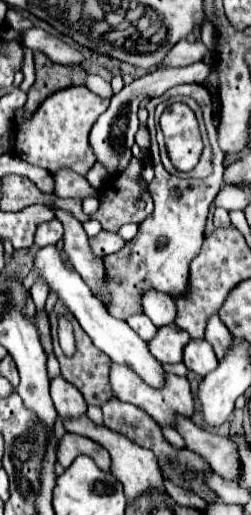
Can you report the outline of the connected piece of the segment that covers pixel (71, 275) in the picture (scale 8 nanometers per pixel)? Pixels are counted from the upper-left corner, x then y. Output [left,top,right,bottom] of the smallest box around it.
[23,245,164,389]

